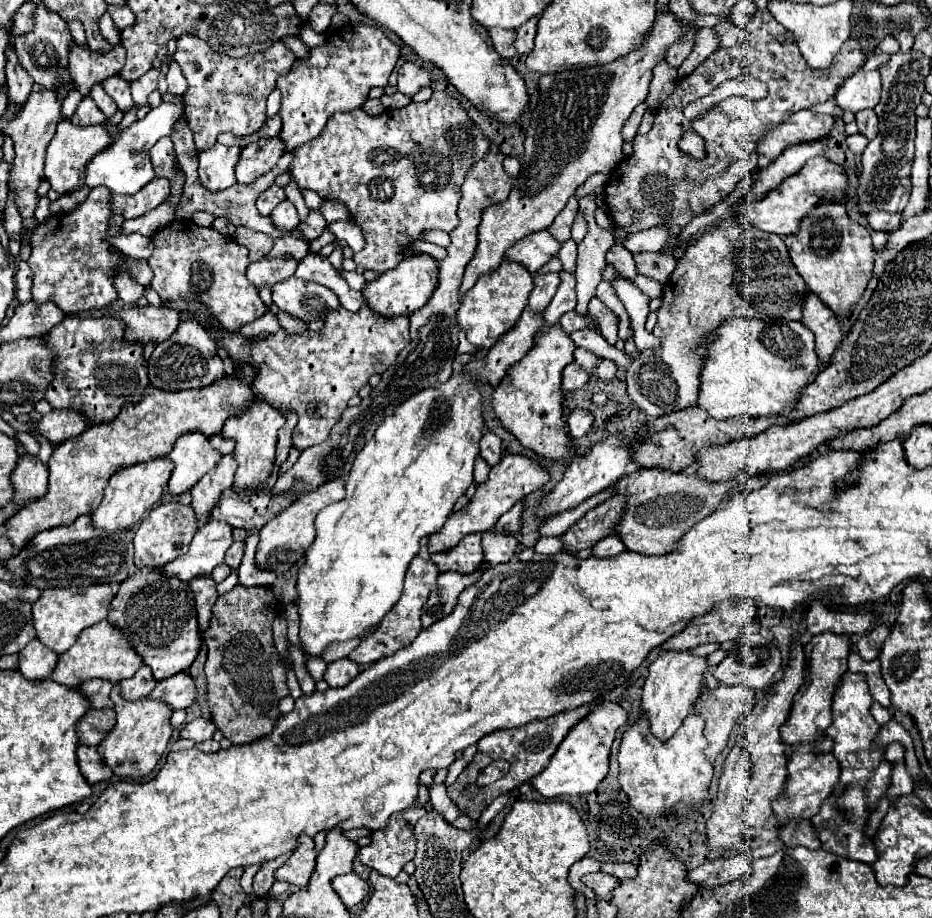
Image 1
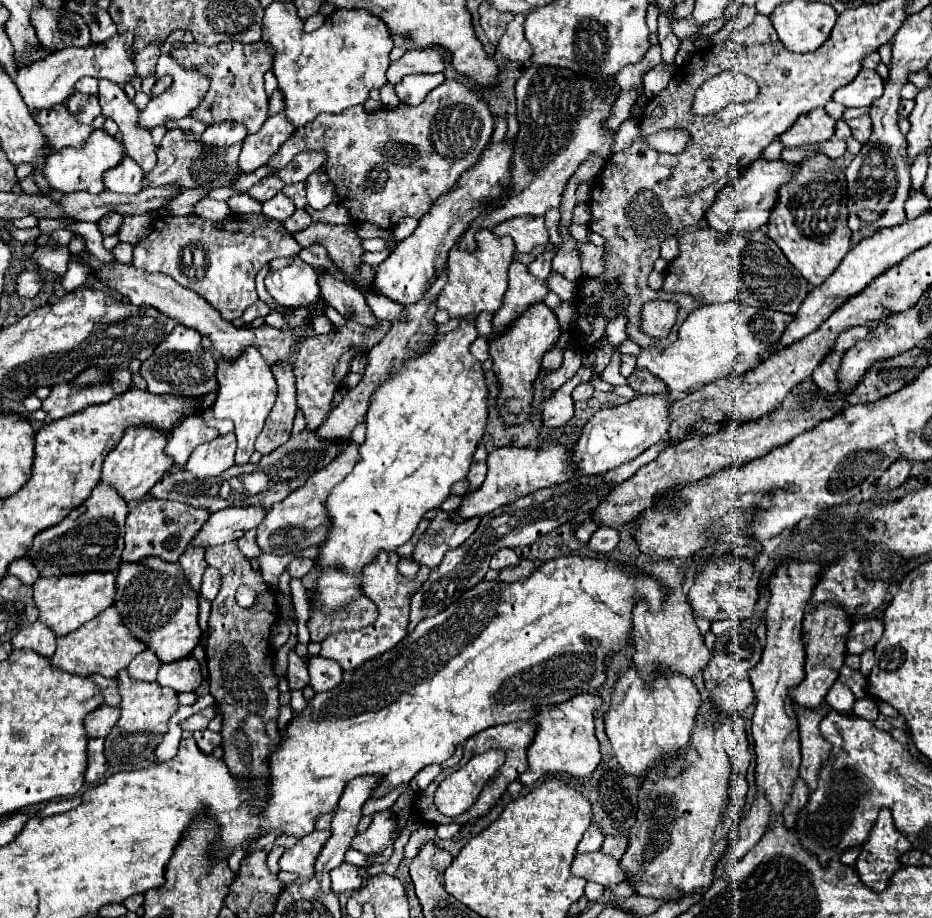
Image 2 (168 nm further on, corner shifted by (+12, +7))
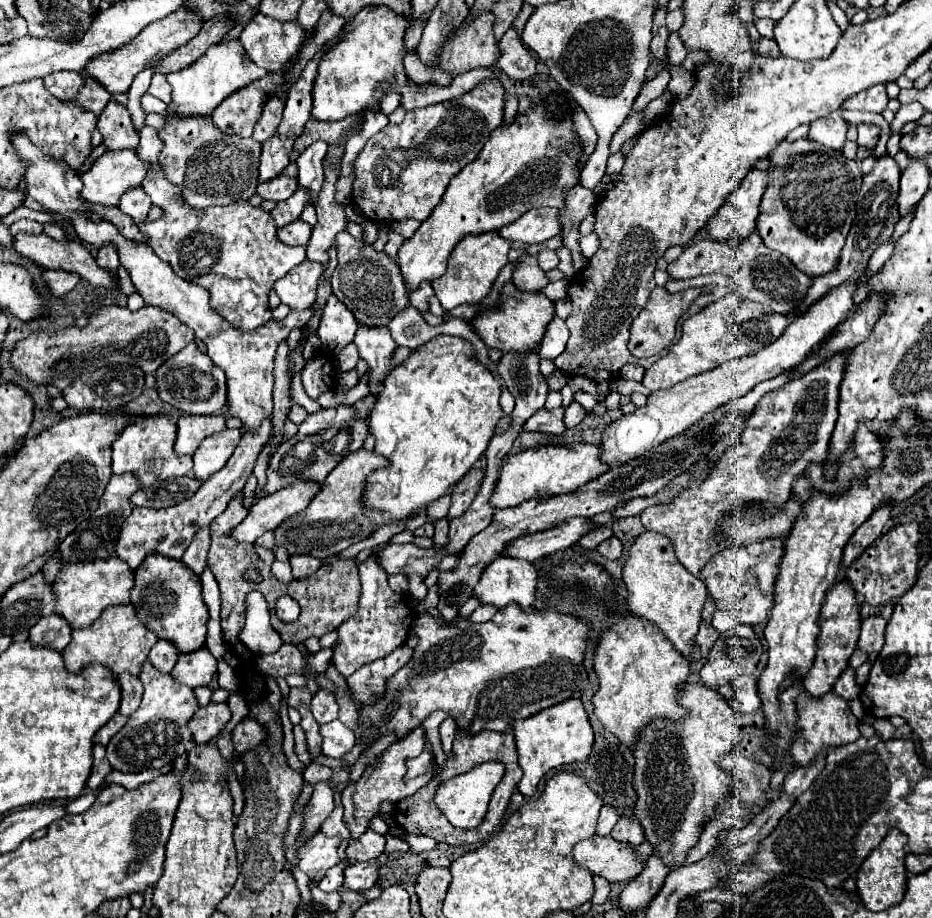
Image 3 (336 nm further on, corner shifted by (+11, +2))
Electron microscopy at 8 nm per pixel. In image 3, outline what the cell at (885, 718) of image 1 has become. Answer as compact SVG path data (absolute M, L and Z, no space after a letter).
M851 668L843 670L843 674L839 676L839 680L833 686L833 692L837 696L841 696L843 700L847 700L847 702L851 702L851 700L855 700L859 696L861 686L855 682L855 672Z

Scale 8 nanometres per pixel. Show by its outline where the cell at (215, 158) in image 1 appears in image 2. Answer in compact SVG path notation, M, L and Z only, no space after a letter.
M222 121L222 123L208 125L200 141L204 145L232 145L242 141L246 135L248 135L248 129L244 125L236 121Z

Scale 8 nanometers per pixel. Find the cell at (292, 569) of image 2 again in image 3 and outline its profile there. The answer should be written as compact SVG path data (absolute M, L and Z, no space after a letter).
M291 556L291 568L293 568L293 578L295 580L303 580L311 574L315 574L315 570L319 570L321 562L313 556Z

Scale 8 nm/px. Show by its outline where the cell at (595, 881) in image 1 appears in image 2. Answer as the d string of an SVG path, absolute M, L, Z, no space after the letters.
M602 851L578 853L572 861L572 873L576 877L584 877L586 881L596 881L604 887L612 887L624 881L624 869L614 857L608 857Z

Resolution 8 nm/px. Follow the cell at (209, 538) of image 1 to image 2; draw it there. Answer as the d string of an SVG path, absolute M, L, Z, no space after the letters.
M228 507L210 515L204 527L190 541L192 545L212 547L226 541L236 541L244 537L250 529L256 529L266 517L264 507Z

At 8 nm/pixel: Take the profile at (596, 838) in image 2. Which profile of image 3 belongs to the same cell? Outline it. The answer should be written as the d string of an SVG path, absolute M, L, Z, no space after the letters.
M603 806L601 814L599 814L599 822L597 822L597 836L601 836L601 838L609 836L613 826L617 824L617 820L619 820L617 810L613 810L611 806Z

